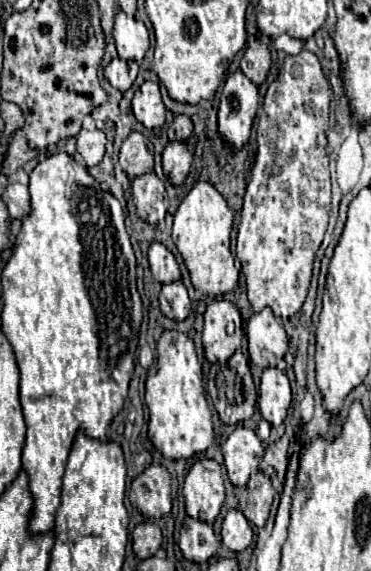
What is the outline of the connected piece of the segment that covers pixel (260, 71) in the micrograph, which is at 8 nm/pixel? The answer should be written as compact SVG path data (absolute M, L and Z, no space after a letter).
M254 40L252 44L248 44L246 54L242 56L240 70L246 78L250 78L254 84L260 86L268 76L270 64L272 64L272 60L270 60L268 46L262 40Z

